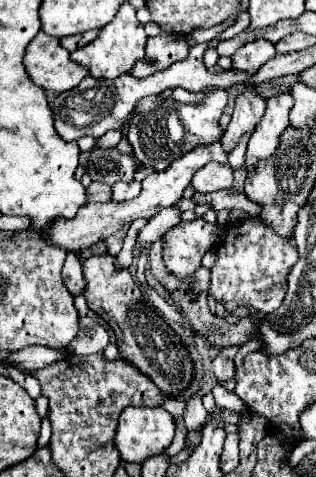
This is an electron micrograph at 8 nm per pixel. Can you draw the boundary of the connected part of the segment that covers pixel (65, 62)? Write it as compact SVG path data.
M39 31L27 45L23 65L35 85L53 93L63 93L77 87L87 75L83 67L69 59L69 51L61 47L59 39L45 35L43 31Z

